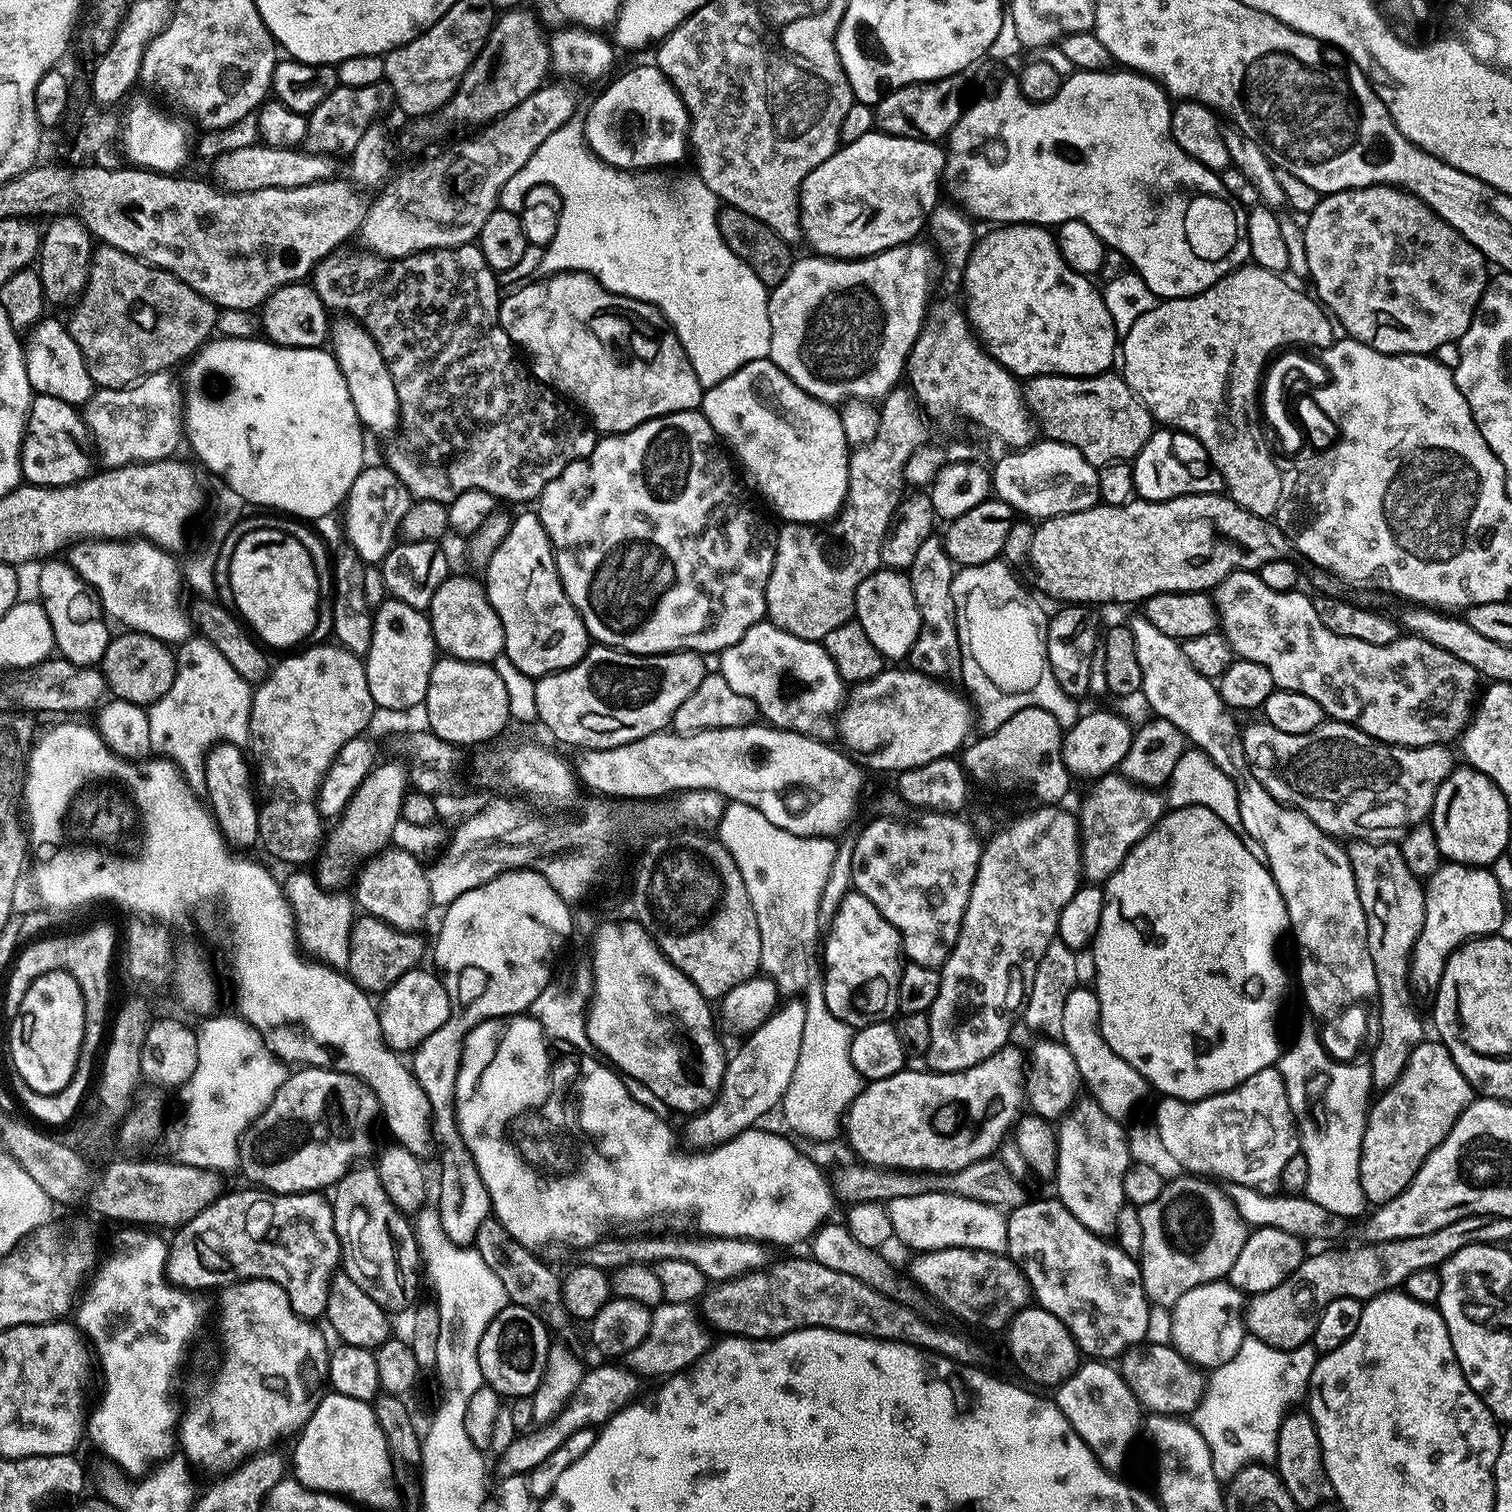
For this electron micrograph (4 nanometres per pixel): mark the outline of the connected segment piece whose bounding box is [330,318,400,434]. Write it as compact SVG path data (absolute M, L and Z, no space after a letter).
M333 319L330 324L330 351L342 370L342 378L346 378L350 402L354 402L354 410L360 423L369 433L370 431L393 433L397 429L400 414L394 378L390 378L386 362L368 331L356 320L340 319L344 320Z

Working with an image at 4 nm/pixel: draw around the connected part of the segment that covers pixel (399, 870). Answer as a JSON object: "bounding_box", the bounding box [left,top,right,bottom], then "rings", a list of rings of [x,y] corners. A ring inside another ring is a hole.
{"bounding_box":[354,846,434,933],"rings":[[[395,846],[385,848],[359,869],[354,880],[355,903],[359,907],[361,904],[367,915],[376,916],[391,928],[397,928],[400,932],[419,933],[424,919],[428,916],[428,911],[433,911],[434,908],[428,873],[425,865],[420,864],[423,864],[421,857],[413,852],[407,852]]]}

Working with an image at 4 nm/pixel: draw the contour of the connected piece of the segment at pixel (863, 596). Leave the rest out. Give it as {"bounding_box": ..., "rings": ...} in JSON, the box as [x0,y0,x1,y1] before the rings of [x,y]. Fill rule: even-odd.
{"bounding_box":[854,567,920,661],"rings":[[[886,567],[871,572],[856,591],[854,620],[862,626],[867,638],[885,661],[903,661],[914,646],[920,629],[918,602],[914,602],[914,590],[910,590],[907,575],[903,571]]]}

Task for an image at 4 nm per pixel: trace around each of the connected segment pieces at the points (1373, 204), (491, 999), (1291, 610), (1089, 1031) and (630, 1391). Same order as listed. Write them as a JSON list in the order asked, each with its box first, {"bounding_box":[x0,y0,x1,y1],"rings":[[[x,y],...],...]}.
[{"bounding_box":[1302,184,1489,356],"rings":[[[1375,184],[1369,188],[1351,188],[1345,192],[1330,192],[1321,195],[1318,206],[1314,206],[1314,210],[1307,213],[1302,225],[1305,234],[1306,262],[1309,263],[1310,283],[1312,282],[1316,287],[1315,295],[1319,303],[1334,317],[1335,323],[1343,326],[1349,337],[1379,352],[1399,356],[1404,352],[1415,356],[1432,354],[1437,351],[1435,348],[1440,348],[1443,344],[1455,345],[1464,337],[1472,321],[1472,314],[1480,304],[1480,295],[1488,287],[1489,261],[1485,260],[1484,255],[1465,236],[1458,234],[1458,230],[1450,227],[1445,220],[1441,220],[1434,209],[1423,204],[1414,193],[1405,192],[1403,188],[1397,188],[1391,184]]]},{"bounding_box":[410,868,572,1246],"rings":[[[514,868],[502,874],[498,874],[494,878],[490,878],[490,882],[486,882],[482,886],[478,886],[474,890],[466,890],[466,894],[462,894],[462,898],[458,898],[453,904],[447,905],[443,909],[444,921],[440,924],[440,933],[436,936],[436,964],[439,975],[444,981],[444,988],[448,992],[449,998],[452,999],[452,1017],[445,1022],[442,1029],[442,1036],[448,1040],[456,1040],[456,1044],[436,1044],[437,1042],[425,1042],[415,1049],[410,1056],[410,1067],[412,1073],[416,1075],[418,1086],[422,1086],[422,1090],[426,1094],[426,1098],[432,1107],[432,1137],[435,1143],[440,1148],[440,1185],[435,1185],[434,1200],[437,1200],[438,1211],[442,1222],[442,1230],[446,1232],[446,1236],[450,1238],[450,1242],[461,1246],[472,1246],[476,1243],[476,1235],[478,1234],[478,1226],[482,1226],[482,1222],[489,1219],[492,1212],[492,1199],[488,1197],[486,1186],[482,1182],[482,1174],[478,1174],[478,1166],[474,1162],[474,1158],[470,1154],[470,1150],[466,1146],[466,1142],[460,1133],[460,1127],[456,1121],[456,1079],[458,1078],[458,1070],[460,1069],[460,1059],[462,1058],[462,1050],[464,1049],[463,1041],[467,1036],[473,1024],[480,1023],[481,1020],[499,1020],[501,1018],[511,1018],[517,1014],[524,1014],[531,1009],[534,998],[538,998],[538,994],[542,994],[542,990],[546,990],[546,986],[552,983],[554,973],[552,973],[552,959],[560,952],[560,947],[568,940],[568,935],[572,932],[572,912],[569,901],[564,900],[558,894],[558,890],[554,890],[554,886],[550,886],[550,882],[546,882],[546,878],[542,878],[542,874],[538,874],[532,868]]]},{"bounding_box":[1210,570,1478,748],"rings":[[[1237,570],[1210,592],[1216,607],[1219,631],[1241,660],[1258,662],[1270,670],[1276,688],[1285,688],[1306,694],[1322,706],[1325,717],[1352,724],[1366,734],[1387,744],[1402,744],[1405,748],[1421,748],[1427,744],[1448,744],[1455,741],[1468,727],[1478,700],[1474,666],[1466,666],[1462,658],[1454,658],[1420,636],[1402,634],[1386,646],[1361,642],[1358,638],[1342,638],[1334,630],[1322,626],[1318,610],[1312,605],[1313,597],[1303,596],[1300,590],[1279,592],[1270,590],[1266,582],[1252,570]]]},{"bounding_box":[1060,986,1150,1122],"rings":[[[1077,986],[1066,998],[1066,1006],[1062,1006],[1062,1034],[1060,1040],[1070,1050],[1070,1058],[1074,1058],[1074,1066],[1078,1066],[1080,1083],[1086,1089],[1087,1095],[1095,1100],[1098,1106],[1110,1118],[1121,1122],[1127,1121],[1127,1116],[1144,1100],[1144,1095],[1150,1092],[1150,1085],[1126,1058],[1118,1058],[1114,1050],[1102,1038],[1100,1033],[1100,1007],[1095,991],[1091,987]]]},{"bounding_box":[499,1362,641,1477],"rings":[[[600,1362],[597,1368],[589,1367],[584,1373],[582,1382],[578,1382],[578,1390],[568,1400],[558,1415],[548,1424],[533,1427],[531,1430],[517,1435],[506,1450],[499,1453],[501,1477],[520,1475],[523,1476],[532,1471],[534,1466],[546,1462],[570,1434],[574,1434],[583,1428],[596,1428],[608,1423],[608,1419],[616,1412],[620,1412],[633,1403],[636,1391],[639,1390],[641,1381],[635,1372],[629,1372],[625,1367],[618,1368],[614,1362]]]}]

